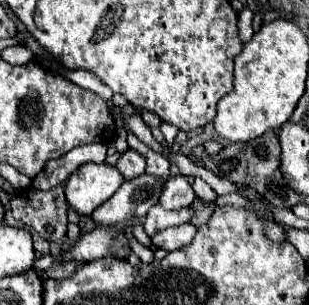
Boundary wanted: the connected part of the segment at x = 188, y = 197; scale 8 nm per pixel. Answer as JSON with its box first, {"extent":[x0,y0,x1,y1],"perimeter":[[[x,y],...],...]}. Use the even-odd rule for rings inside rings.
{"extent":[159,175,195,209],"perimeter":[[[183,175],[171,177],[167,181],[167,185],[163,187],[163,193],[161,193],[161,199],[159,199],[159,203],[165,209],[181,209],[181,207],[191,205],[193,201],[195,201],[195,191],[189,185],[187,177],[183,177]]]}

